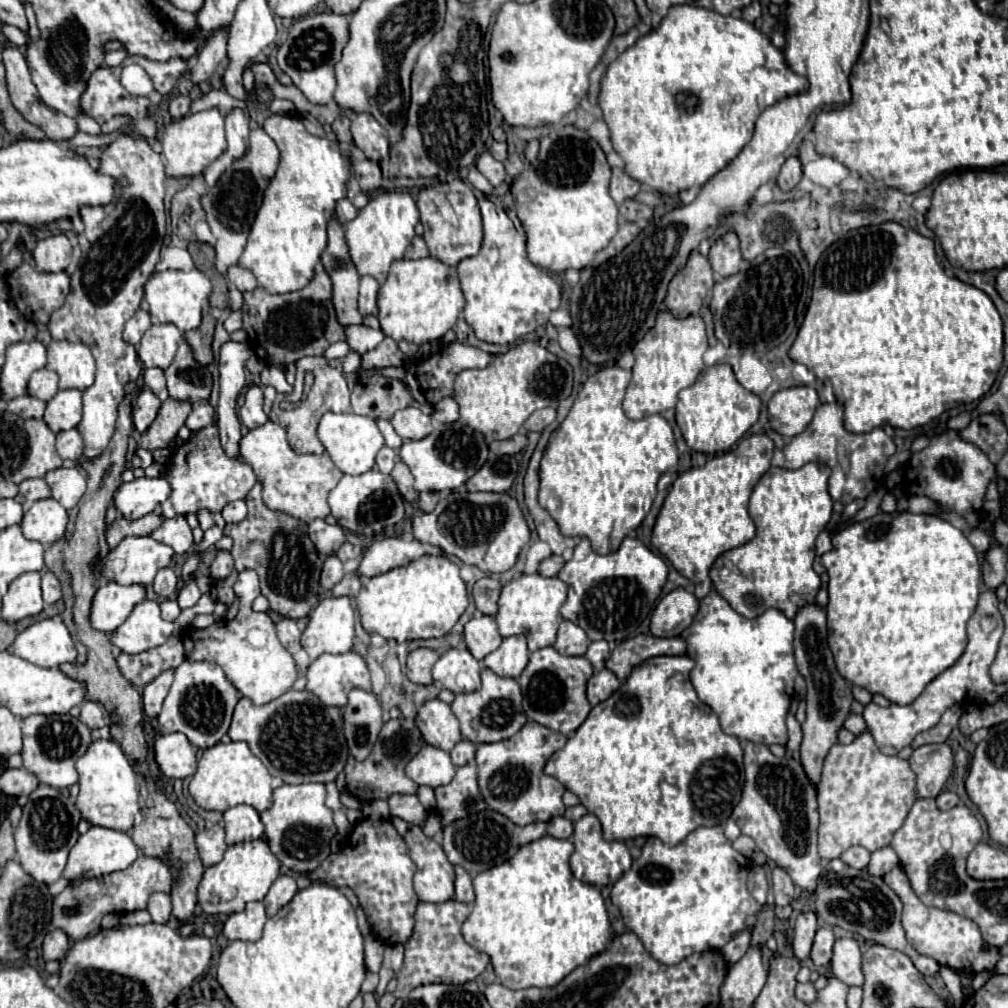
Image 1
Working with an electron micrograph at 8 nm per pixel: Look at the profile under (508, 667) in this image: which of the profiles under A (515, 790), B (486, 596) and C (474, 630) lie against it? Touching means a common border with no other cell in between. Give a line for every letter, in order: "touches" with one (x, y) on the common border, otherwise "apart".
A: apart
B: apart
C: touches (493, 650)

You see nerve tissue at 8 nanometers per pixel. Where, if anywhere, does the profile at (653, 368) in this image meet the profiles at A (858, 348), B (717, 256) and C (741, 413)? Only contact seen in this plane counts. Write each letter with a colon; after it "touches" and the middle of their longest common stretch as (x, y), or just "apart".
A: apart
B: apart
C: touches (688, 386)

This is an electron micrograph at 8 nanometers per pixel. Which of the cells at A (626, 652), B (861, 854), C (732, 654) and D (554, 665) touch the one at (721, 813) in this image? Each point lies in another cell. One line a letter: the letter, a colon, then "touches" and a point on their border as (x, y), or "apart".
A: touches (649, 658)
B: apart
C: touches (707, 704)
D: touches (582, 723)

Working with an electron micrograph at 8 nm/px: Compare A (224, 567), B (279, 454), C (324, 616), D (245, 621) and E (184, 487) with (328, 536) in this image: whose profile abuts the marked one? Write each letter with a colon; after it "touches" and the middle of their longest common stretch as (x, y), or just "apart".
A: apart
B: touches (316, 518)
C: apart
D: apart
E: apart

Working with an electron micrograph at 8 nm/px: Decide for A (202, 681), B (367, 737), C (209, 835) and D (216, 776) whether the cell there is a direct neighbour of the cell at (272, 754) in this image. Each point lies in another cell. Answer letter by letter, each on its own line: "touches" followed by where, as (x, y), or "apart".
A: touches (235, 706)
B: touches (344, 733)
C: apart
D: touches (253, 754)

